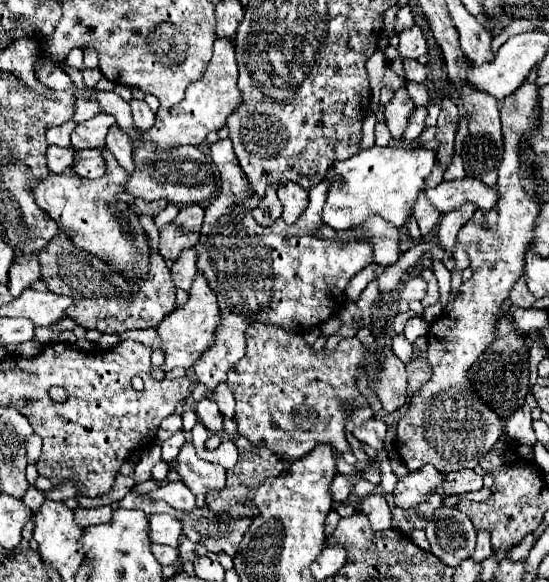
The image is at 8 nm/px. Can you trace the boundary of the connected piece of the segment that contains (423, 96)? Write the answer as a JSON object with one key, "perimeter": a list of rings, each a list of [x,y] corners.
{"perimeter":[[[407,84],[407,90],[409,90],[409,96],[413,98],[415,106],[427,106],[429,100],[431,100],[431,94],[427,90],[425,84]]]}

